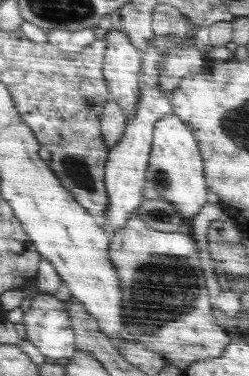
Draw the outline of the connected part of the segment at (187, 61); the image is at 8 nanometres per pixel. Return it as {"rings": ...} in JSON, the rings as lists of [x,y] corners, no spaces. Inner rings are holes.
{"rings":[[[193,42],[193,46],[172,48],[166,52],[165,63],[162,64],[161,84],[164,92],[174,91],[180,86],[181,80],[187,75],[197,74],[202,71],[207,63],[205,54]]]}

